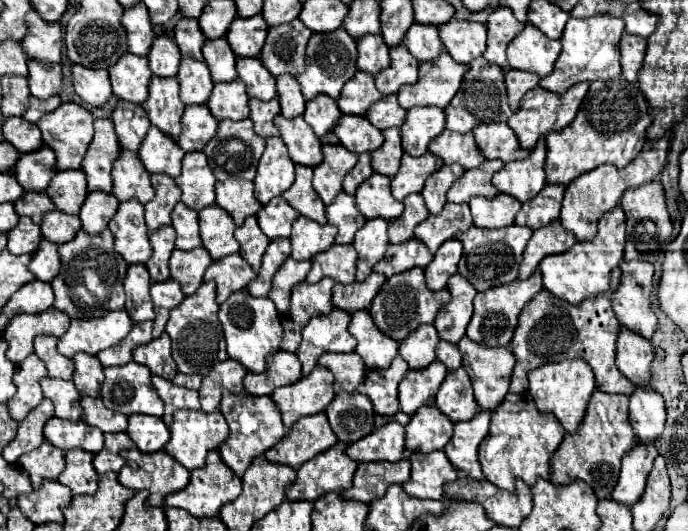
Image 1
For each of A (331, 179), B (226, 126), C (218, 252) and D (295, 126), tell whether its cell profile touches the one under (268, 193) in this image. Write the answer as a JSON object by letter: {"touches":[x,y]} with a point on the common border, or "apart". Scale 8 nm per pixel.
{"A":"apart","B":{"touches":[259,159]},"C":"apart","D":{"touches":[287,150]}}

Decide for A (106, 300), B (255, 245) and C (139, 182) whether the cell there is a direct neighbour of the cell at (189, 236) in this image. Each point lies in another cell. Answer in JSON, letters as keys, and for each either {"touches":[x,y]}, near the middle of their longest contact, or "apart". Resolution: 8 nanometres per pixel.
{"A":"apart","B":"apart","C":"apart"}

